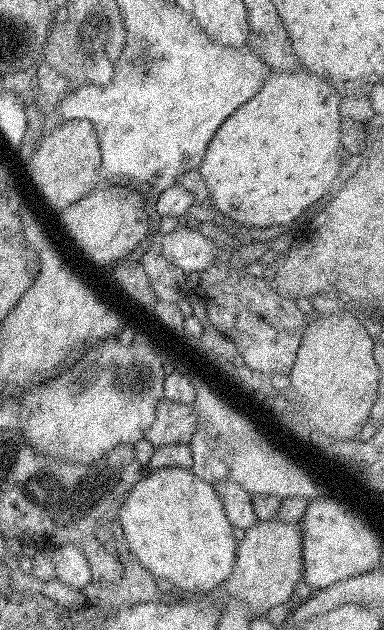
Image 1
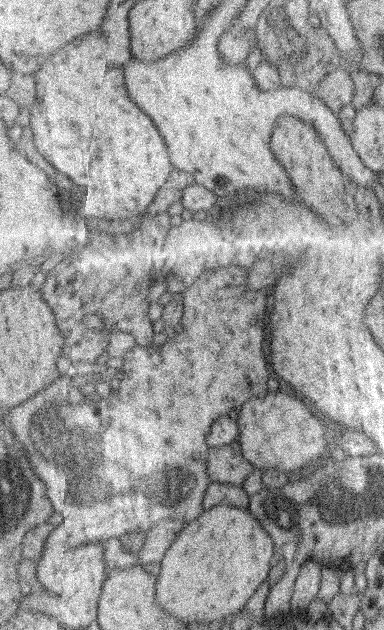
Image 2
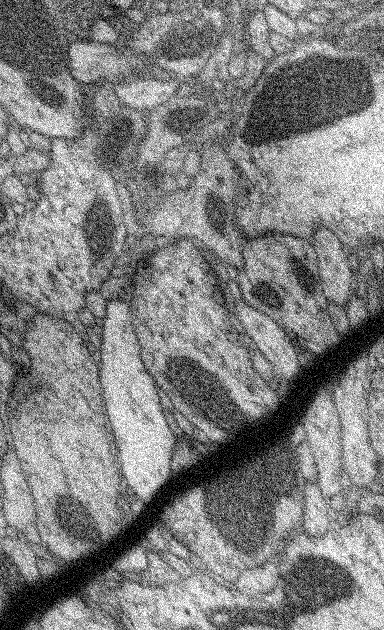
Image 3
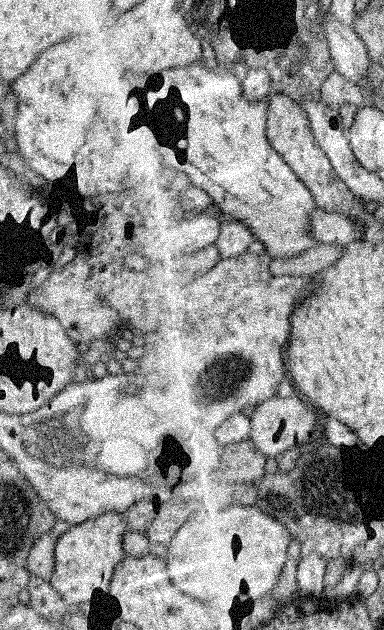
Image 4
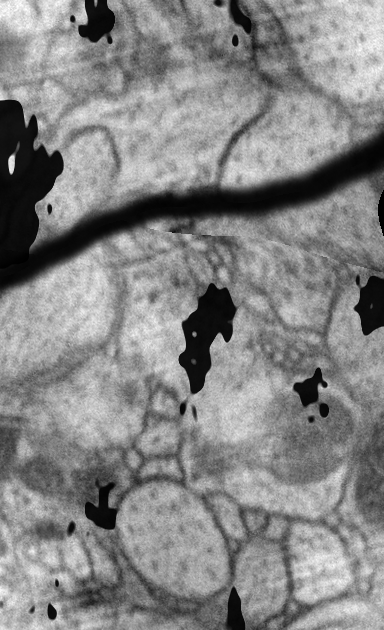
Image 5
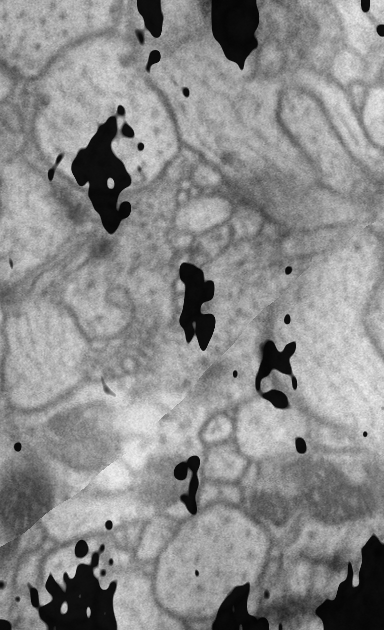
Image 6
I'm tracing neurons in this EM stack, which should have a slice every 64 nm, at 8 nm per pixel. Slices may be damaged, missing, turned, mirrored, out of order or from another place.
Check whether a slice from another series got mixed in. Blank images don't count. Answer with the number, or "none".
3

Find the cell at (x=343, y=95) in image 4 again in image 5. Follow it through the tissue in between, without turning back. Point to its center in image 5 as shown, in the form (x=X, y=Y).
(x=53, y=99)

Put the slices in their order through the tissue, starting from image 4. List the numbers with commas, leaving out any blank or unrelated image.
4, 6, 2, 5, 1

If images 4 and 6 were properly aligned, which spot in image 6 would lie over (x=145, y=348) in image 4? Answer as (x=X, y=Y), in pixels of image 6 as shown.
(x=161, y=346)

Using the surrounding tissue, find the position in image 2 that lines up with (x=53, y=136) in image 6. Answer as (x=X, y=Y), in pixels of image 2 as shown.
(x=48, y=132)

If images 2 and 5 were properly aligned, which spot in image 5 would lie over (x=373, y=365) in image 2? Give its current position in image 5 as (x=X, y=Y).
(x=4, y=322)

